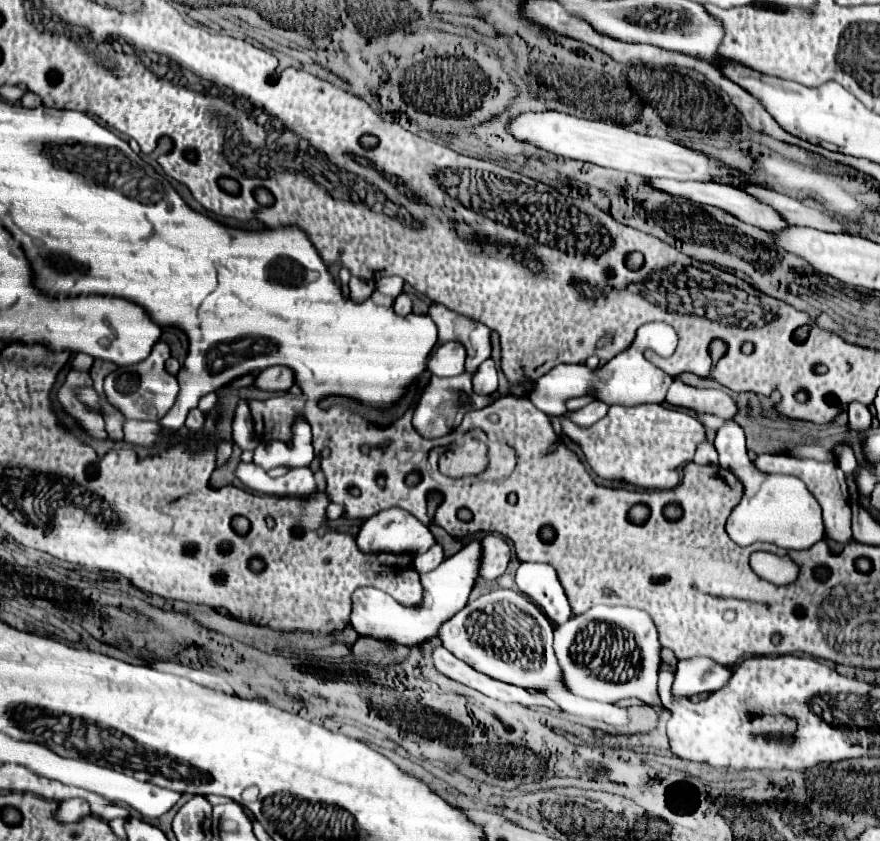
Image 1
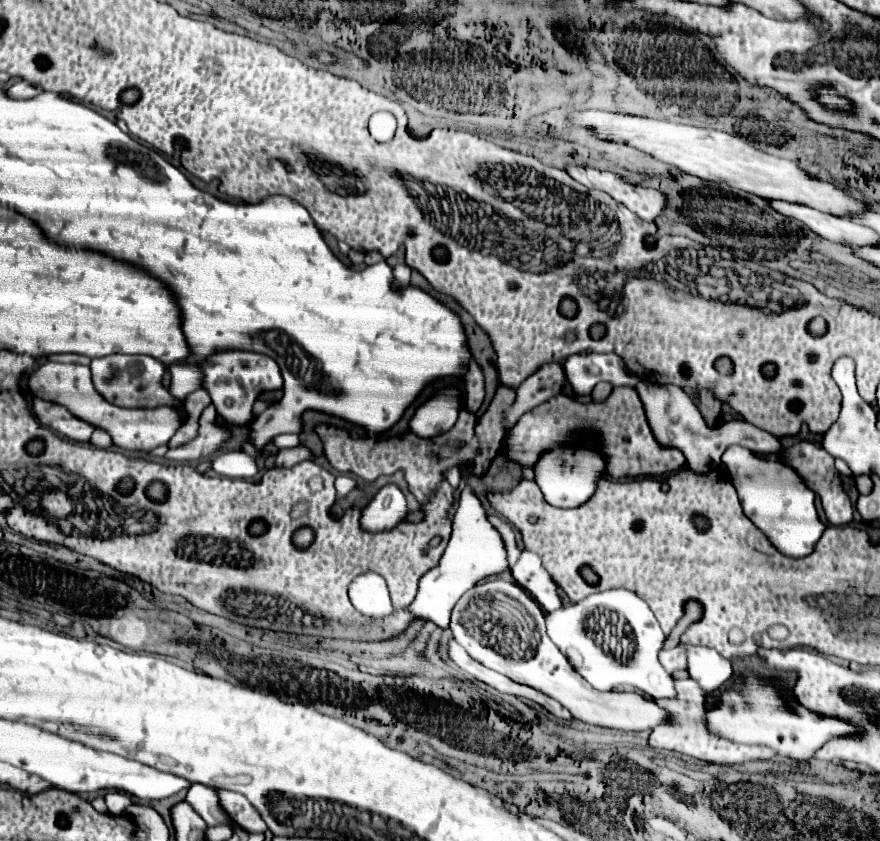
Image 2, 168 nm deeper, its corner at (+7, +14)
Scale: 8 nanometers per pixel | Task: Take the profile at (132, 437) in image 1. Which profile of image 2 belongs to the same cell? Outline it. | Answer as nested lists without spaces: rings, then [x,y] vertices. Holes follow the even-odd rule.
[[[46,362],[38,366],[28,376],[28,390],[34,398],[42,398],[48,402],[56,402],[64,408],[68,408],[78,420],[84,420],[92,424],[94,428],[102,428],[112,436],[114,446],[122,450],[140,450],[148,452],[162,444],[168,444],[168,440],[176,434],[176,430],[182,426],[182,410],[172,406],[158,406],[158,408],[120,408],[104,400],[92,386],[90,380],[90,368],[78,366],[78,364],[56,364]]]

